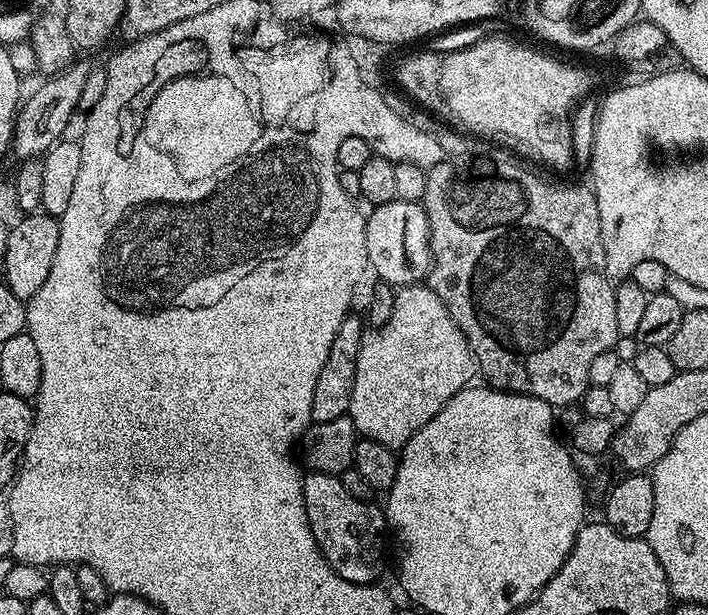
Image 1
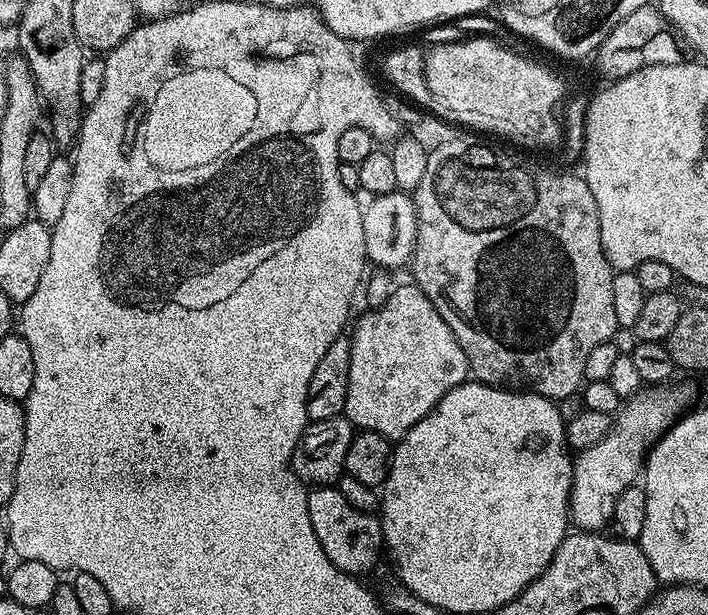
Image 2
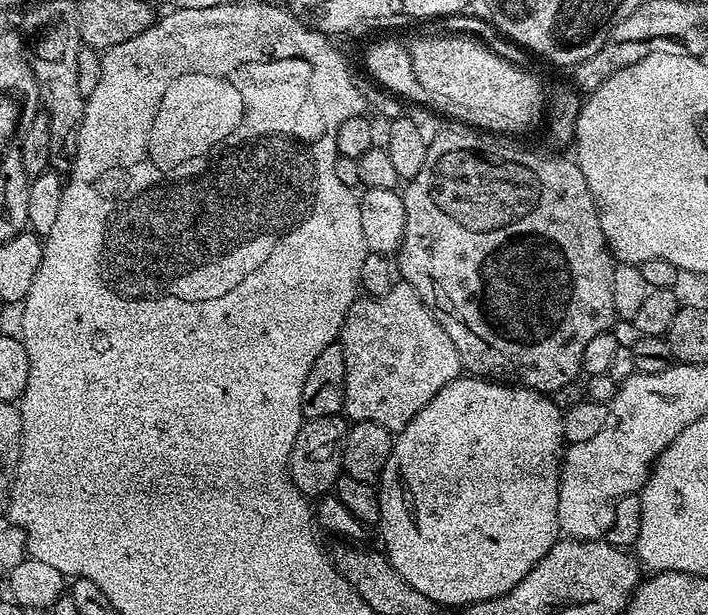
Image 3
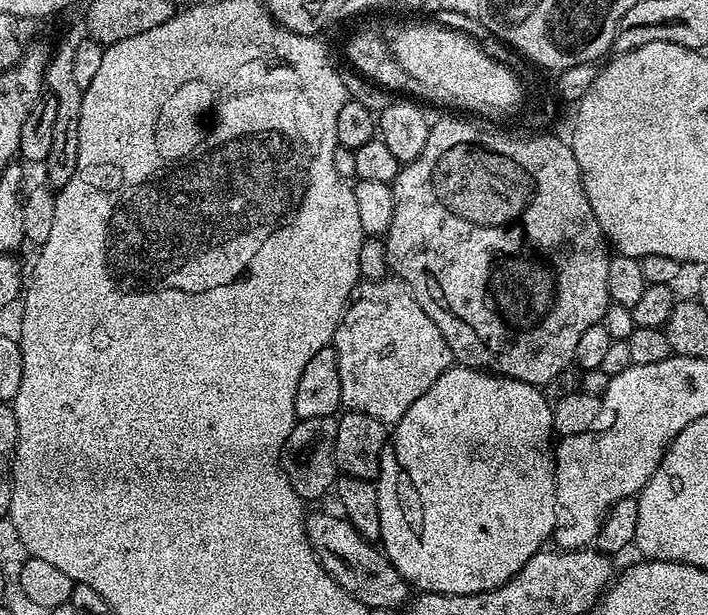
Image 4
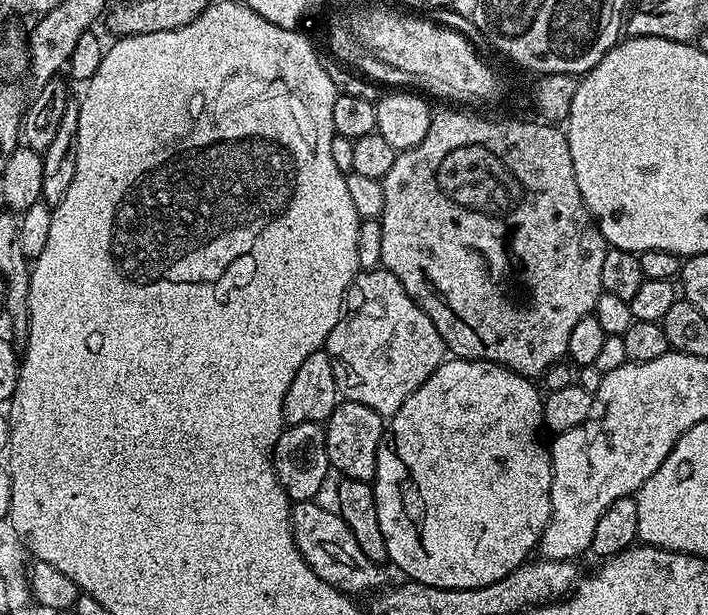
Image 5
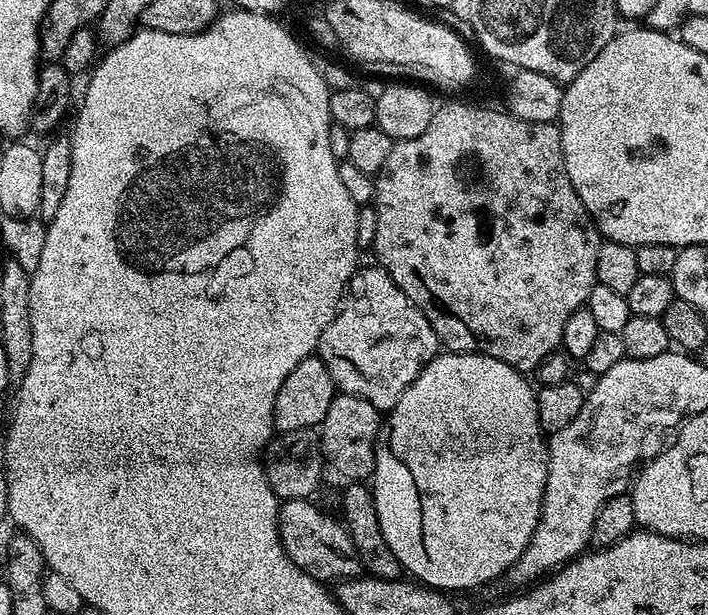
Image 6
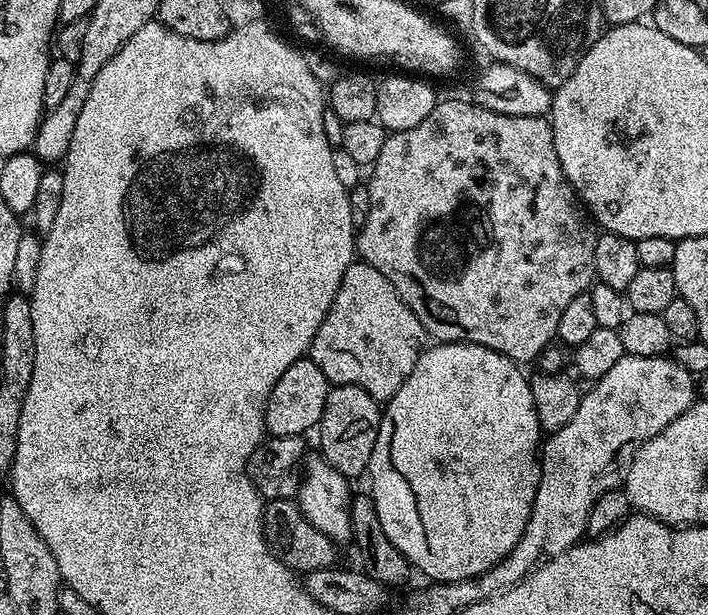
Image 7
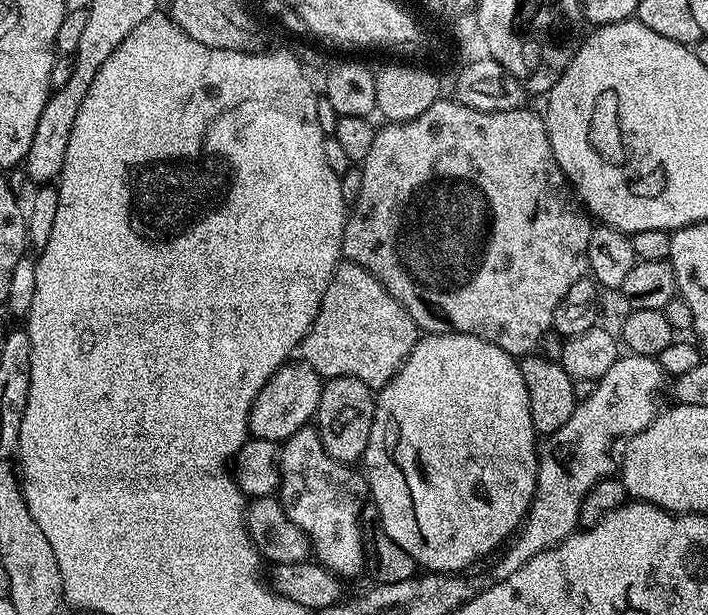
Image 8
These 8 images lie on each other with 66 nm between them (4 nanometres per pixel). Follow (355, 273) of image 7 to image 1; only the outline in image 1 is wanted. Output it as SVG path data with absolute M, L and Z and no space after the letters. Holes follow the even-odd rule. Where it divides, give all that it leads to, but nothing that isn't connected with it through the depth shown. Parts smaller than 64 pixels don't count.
M427 283L403 285L394 298L394 310L390 320L381 328L365 331L362 346L358 350L358 366L354 374L354 390L350 394L348 415L357 433L363 439L373 440L382 446L399 450L404 447L454 394L473 383L472 372L477 371L476 360L462 330L450 318L450 310L438 298Z

